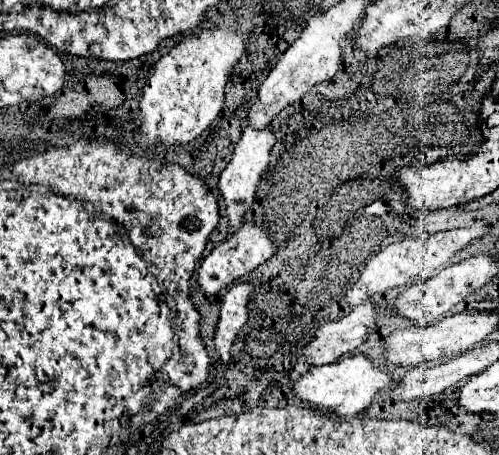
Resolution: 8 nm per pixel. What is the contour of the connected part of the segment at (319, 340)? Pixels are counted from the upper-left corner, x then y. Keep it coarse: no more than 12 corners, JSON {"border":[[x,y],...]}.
{"border":[[371,302],[319,326],[307,364],[331,364],[377,328]]}

